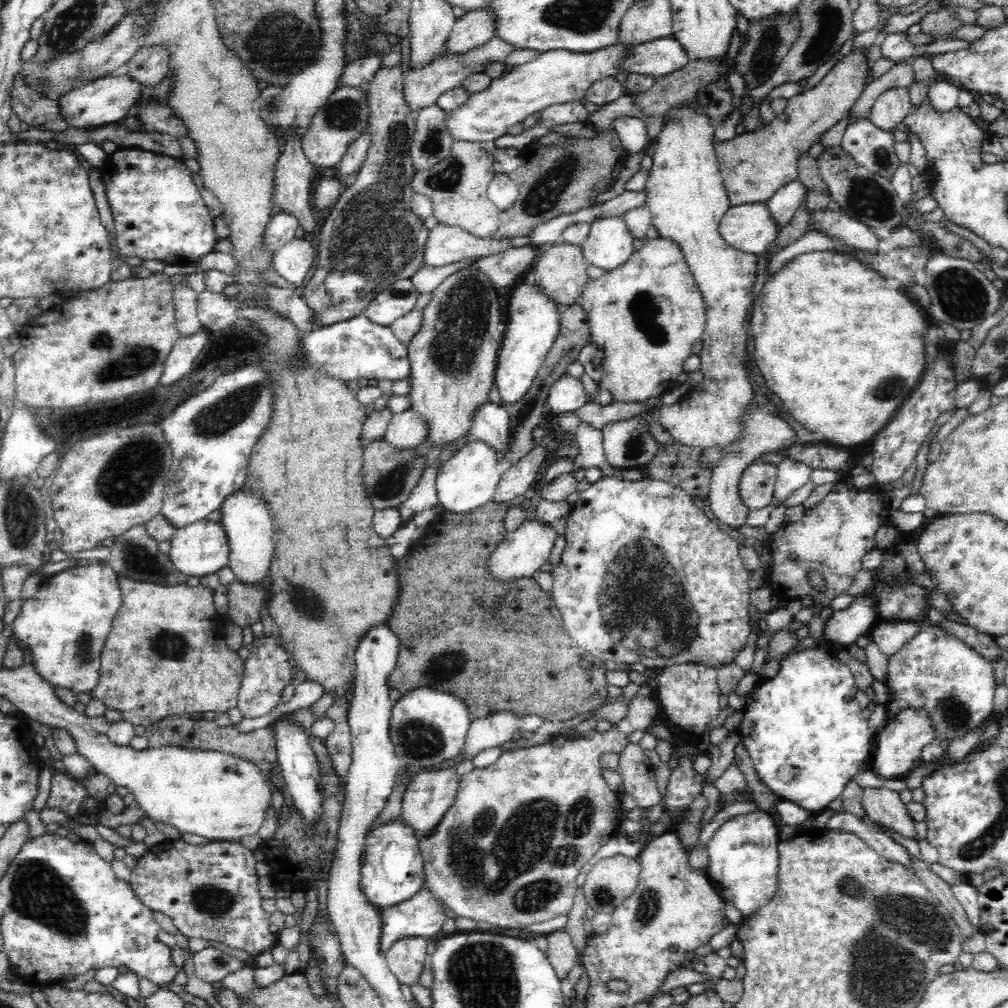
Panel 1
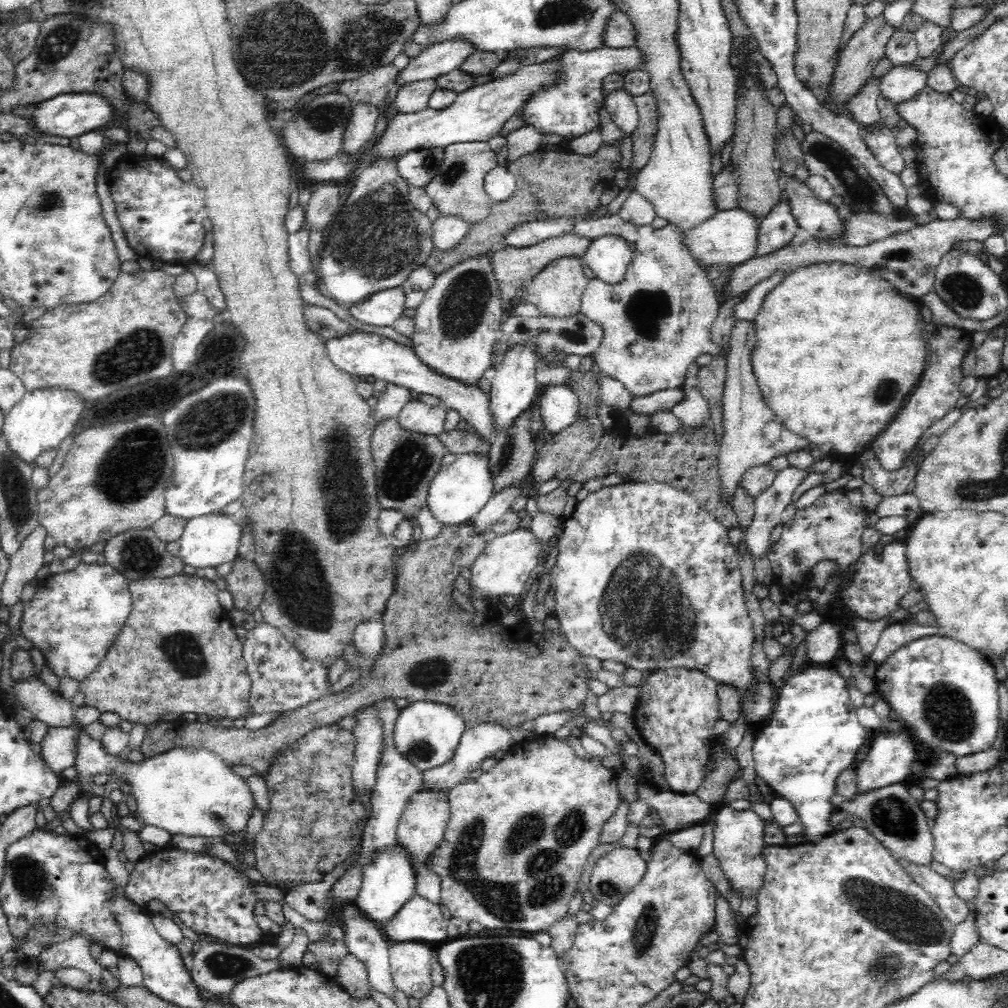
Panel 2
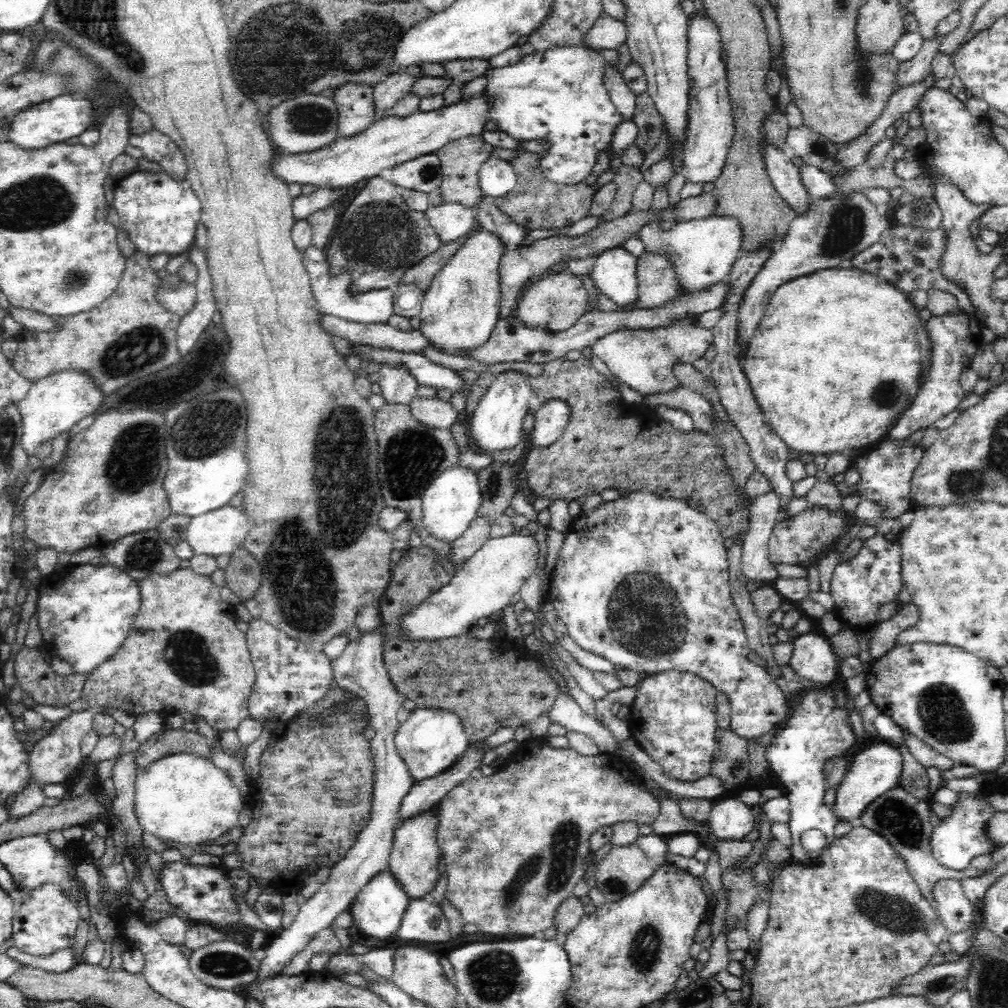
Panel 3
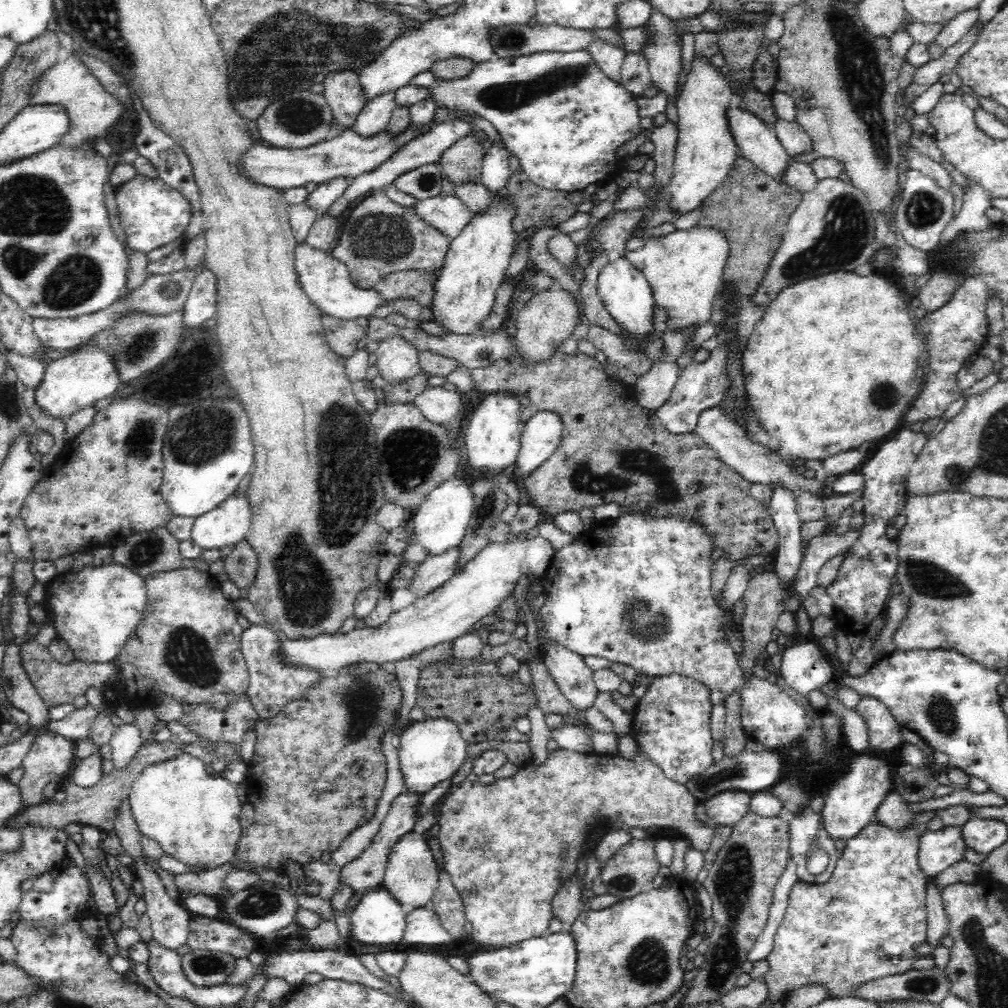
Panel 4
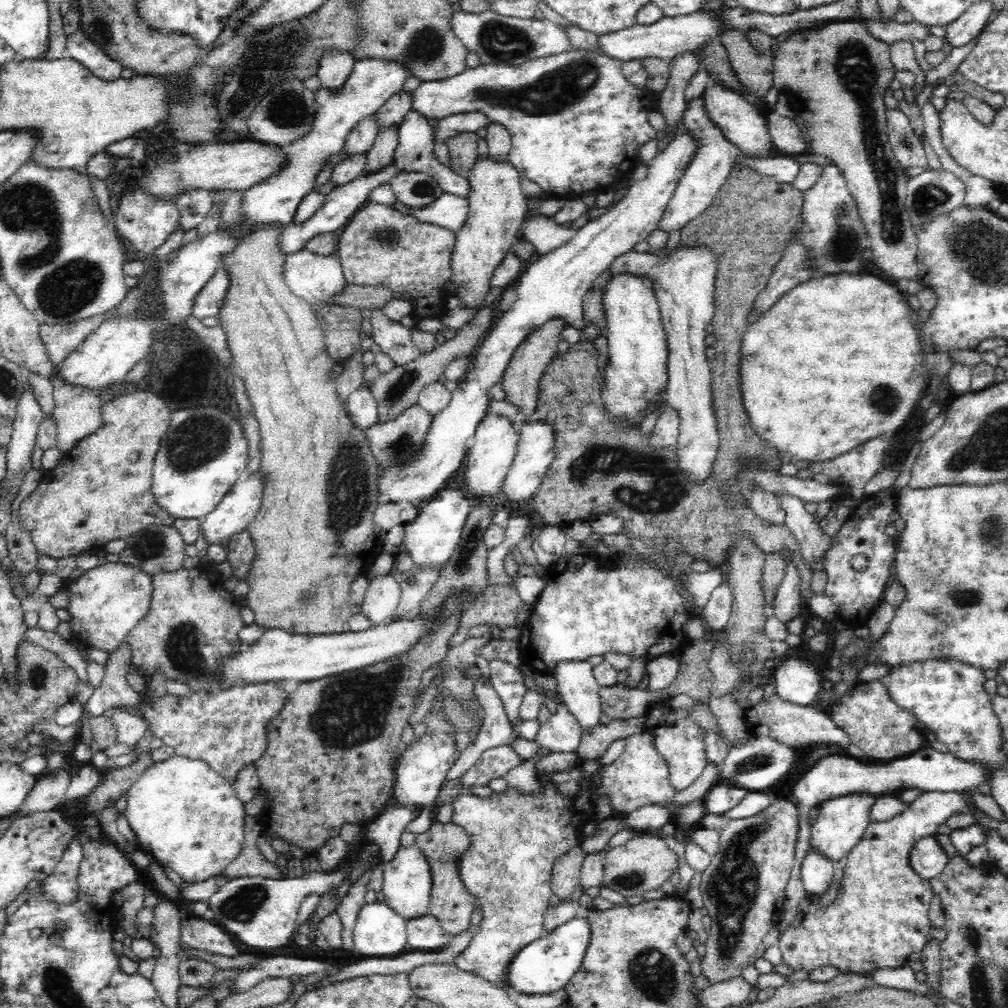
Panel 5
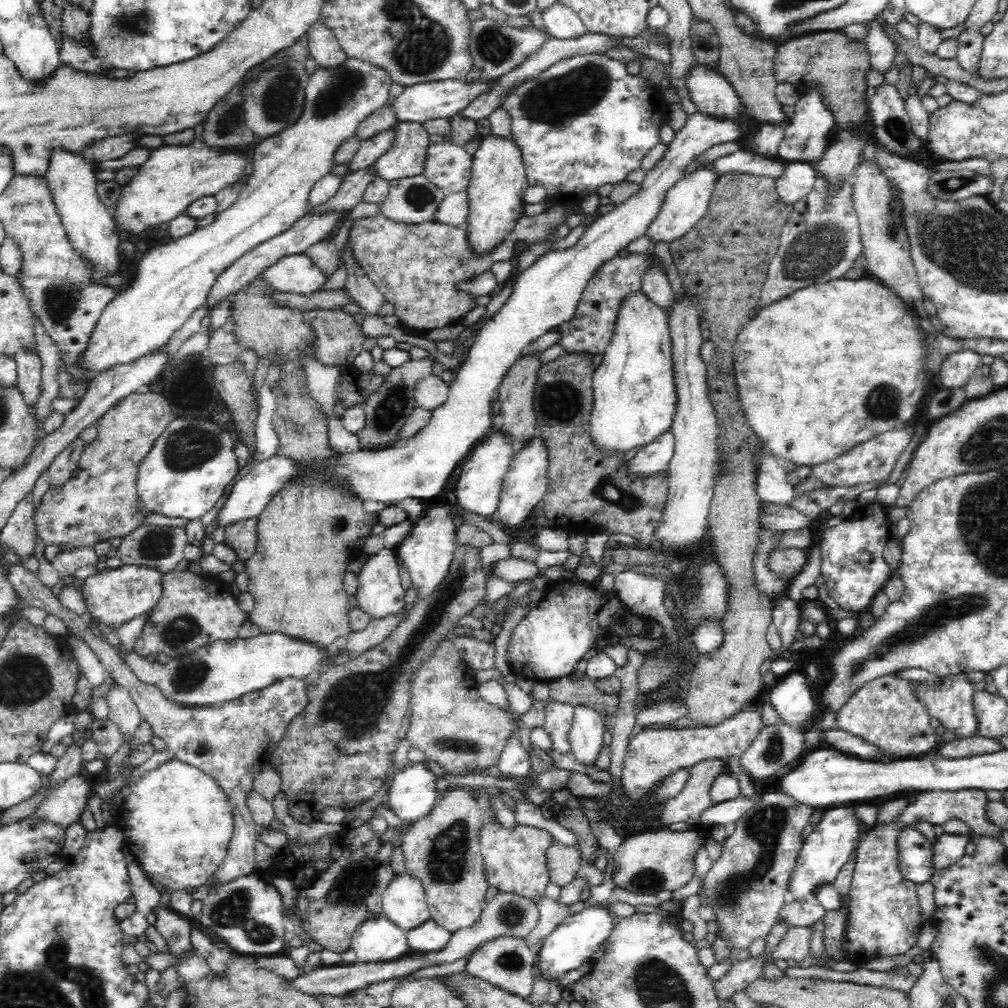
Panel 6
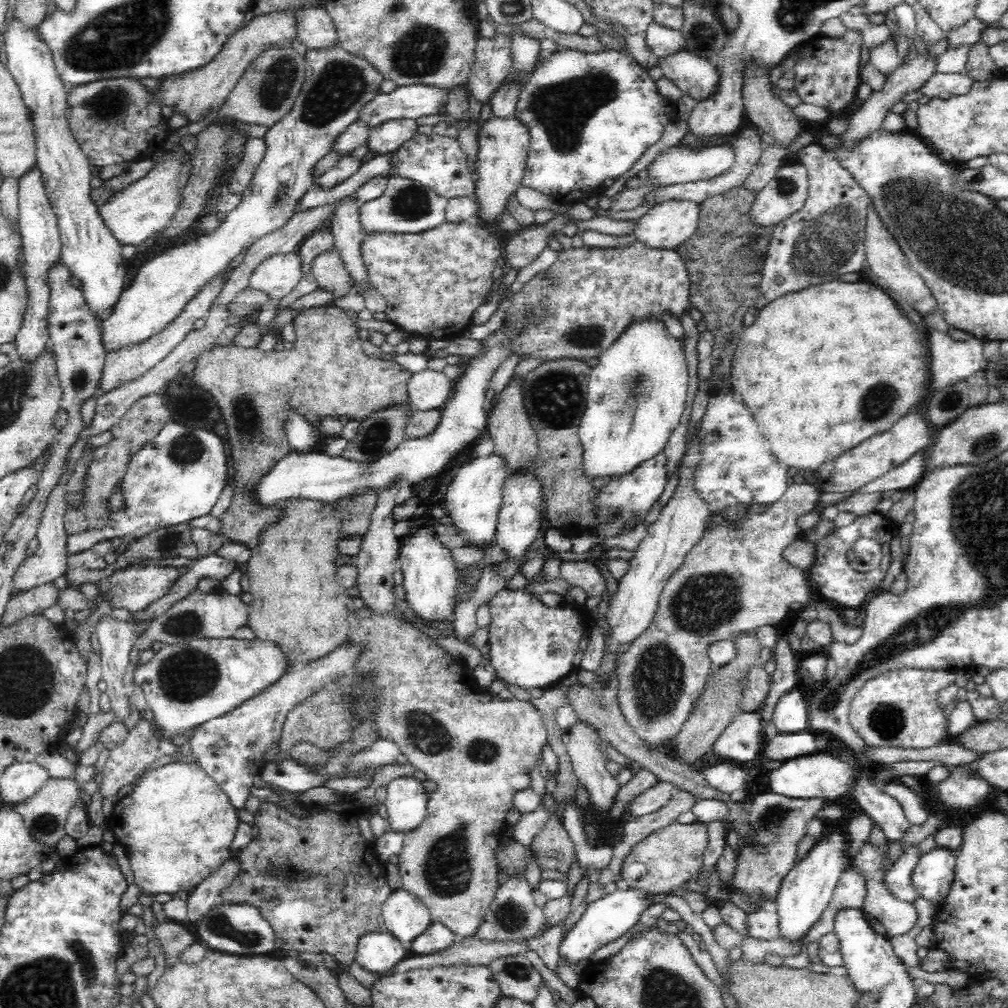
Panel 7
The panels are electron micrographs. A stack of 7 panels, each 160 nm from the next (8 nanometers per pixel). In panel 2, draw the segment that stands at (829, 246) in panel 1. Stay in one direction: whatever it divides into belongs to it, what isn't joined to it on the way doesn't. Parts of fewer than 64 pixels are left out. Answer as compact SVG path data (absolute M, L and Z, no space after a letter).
M778 270L768 276L768 278L760 280L756 286L753 286L747 292L747 297L734 308L735 317L738 318L738 320L748 321L755 330L755 317L758 314L758 310L760 310L762 300L766 298L768 292L770 292L784 276L786 276L786 272Z

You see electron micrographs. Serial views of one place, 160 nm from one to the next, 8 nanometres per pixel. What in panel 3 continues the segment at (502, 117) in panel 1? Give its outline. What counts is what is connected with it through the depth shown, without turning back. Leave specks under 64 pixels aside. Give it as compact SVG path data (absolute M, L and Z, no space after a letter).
M480 94L461 98L458 102L444 105L438 110L418 110L408 116L384 117L374 121L365 131L353 137L342 137L328 146L308 151L304 154L276 156L272 158L273 174L287 184L312 184L319 189L338 190L386 174L396 165L434 153L449 142L469 136L480 136L486 131L486 123L491 120L491 104Z

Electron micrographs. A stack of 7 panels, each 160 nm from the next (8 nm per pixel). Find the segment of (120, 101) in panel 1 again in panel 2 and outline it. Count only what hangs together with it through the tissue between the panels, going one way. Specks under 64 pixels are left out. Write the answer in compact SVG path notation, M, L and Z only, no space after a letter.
M95 93L60 94L54 98L37 103L32 118L32 125L36 130L52 136L80 136L90 131L104 130L112 120L113 106L107 98Z

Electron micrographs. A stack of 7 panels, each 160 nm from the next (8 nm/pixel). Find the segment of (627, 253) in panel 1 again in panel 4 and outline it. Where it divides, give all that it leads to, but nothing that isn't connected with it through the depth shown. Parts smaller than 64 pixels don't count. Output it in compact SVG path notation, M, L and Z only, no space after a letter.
M625 255L611 257L597 276L597 291L613 319L631 336L654 334L652 329L653 292L645 274L632 265Z

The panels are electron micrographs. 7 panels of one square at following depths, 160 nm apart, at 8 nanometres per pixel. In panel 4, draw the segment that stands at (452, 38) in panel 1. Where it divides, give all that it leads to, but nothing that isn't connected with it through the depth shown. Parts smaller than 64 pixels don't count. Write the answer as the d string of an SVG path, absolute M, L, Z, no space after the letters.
M394 91L368 100L357 116L353 129L358 134L366 136L372 136L380 130L385 130L392 116L392 111L396 107L396 92Z

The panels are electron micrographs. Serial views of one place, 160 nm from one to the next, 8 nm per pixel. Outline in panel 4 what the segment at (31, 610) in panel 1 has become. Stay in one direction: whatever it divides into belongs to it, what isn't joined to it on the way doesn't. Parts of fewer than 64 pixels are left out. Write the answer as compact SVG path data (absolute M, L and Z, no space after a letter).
M117 563L98 566L98 568L86 565L80 572L67 571L57 574L44 586L45 597L42 604L48 614L47 620L55 630L55 638L66 642L72 650L74 661L85 663L113 662L138 626L147 598L144 577Z

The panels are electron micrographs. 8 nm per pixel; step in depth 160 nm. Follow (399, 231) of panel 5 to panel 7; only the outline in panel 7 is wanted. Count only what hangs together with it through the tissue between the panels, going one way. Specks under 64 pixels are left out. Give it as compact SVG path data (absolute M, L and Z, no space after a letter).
M444 222L436 229L410 234L362 232L361 257L373 287L387 301L387 320L406 333L426 339L453 340L472 324L472 314L484 304L497 283L492 280L492 271L502 256L502 244L488 230L470 226L468 222L458 224Z

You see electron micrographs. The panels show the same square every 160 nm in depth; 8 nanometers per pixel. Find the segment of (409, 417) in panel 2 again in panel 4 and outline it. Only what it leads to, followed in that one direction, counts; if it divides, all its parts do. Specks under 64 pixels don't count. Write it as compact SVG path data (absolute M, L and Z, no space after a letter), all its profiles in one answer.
M428 387L424 392L414 397L412 403L420 409L420 412L428 419L429 422L444 426L446 422L454 422L453 418L459 415L461 396L456 391L448 391L441 387Z

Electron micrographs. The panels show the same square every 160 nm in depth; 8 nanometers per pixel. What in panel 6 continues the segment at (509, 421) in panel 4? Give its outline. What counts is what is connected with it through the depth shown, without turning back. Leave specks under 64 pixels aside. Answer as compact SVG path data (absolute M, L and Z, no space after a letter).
M494 431L479 442L478 445L472 450L468 462L462 466L462 472L458 476L456 482L456 498L458 504L462 508L466 508L468 512L474 512L478 516L492 516L498 508L498 496L500 496L503 488L504 477L510 469L511 462L515 452L512 451L512 440L506 435L497 434Z

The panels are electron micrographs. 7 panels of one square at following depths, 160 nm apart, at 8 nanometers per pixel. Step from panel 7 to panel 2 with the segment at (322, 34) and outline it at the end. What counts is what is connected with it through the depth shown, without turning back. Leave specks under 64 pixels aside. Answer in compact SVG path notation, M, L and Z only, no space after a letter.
M355 103L353 113L344 133L341 152L355 153L361 151L365 142L372 138L376 122L378 122L378 107L374 105Z

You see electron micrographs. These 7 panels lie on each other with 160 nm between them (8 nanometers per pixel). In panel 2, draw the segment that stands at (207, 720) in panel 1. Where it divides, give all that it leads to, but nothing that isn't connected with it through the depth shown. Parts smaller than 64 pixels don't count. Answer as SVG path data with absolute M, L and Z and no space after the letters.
M470 518L470 520L464 524L456 526L443 526L436 538L430 538L430 540L420 539L419 541L412 542L406 547L403 554L395 559L395 566L397 568L395 591L388 599L382 617L379 618L383 621L384 625L385 645L383 646L383 651L381 652L379 659L372 664L372 668L370 668L370 672L368 672L368 674L365 674L364 672L364 674L362 674L362 676L360 676L356 682L352 683L342 692L322 696L317 700L306 704L306 706L299 707L297 710L282 713L277 719L268 724L268 726L264 726L264 728L260 728L260 730L248 730L245 726L237 729L234 726L226 728L214 725L208 726L208 724L198 724L198 728L200 728L200 732L198 732L198 734L200 734L200 746L202 746L202 748L206 748L206 750L209 750L210 752L215 752L228 765L250 766L250 768L254 768L254 770L257 772L263 773L265 770L268 770L271 767L276 754L280 753L280 750L288 749L289 746L292 746L293 742L296 742L299 738L302 738L305 734L308 734L312 729L320 726L331 725L333 722L336 722L336 720L340 720L340 718L352 716L352 714L363 707L382 702L382 700L386 699L406 698L409 704L419 701L431 701L448 705L448 707L451 707L460 713L460 716L462 716L464 719L466 729L474 728L474 726L478 726L478 724L482 724L482 722L493 721L498 722L504 726L504 728L514 729L518 728L518 726L523 722L532 721L534 718L540 715L552 713L577 713L579 711L579 707L584 705L585 701L587 700L586 697L590 691L589 680L596 677L597 673L589 669L586 666L586 663L582 661L583 655L580 654L569 643L567 636L563 630L561 630L560 624L558 624L557 628L554 626L554 630L551 630L551 628L547 626L548 622L544 622L544 620L542 620L542 622L538 624L534 623L534 628L531 628L529 624L524 624L524 622L521 622L521 624L516 624L511 629L506 629L506 627L501 624L500 619L494 618L494 620L490 620L490 618L486 618L486 626L484 626L484 624L475 626L472 618L462 618L462 616L458 616L458 614L448 613L452 607L460 607L460 605L458 605L457 602L452 599L452 592L455 589L454 582L456 582L456 578L458 578L459 575L466 575L472 570L474 562L476 562L478 556L482 554L481 552L484 550L487 542L490 541L493 536L492 524L490 524L488 528L484 528L484 530L477 532L477 530L475 530L473 518Z

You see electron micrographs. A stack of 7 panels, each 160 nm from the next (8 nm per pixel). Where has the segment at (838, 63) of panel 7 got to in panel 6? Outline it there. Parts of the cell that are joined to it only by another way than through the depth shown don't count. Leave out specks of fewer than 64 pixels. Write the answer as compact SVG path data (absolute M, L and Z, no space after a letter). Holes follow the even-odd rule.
M806 87L806 92L793 106L794 113L787 118L783 139L779 142L777 158L787 162L812 163L824 156L830 145L828 134L834 126L834 115L832 110L824 106L824 100L820 97L816 87ZM817 173L813 189L806 197L795 202L789 214L788 222L782 228L777 253L770 261L759 302L751 310L751 318L756 318L764 307L771 305L774 301L780 301L782 298L791 296L800 288L840 278L846 270L852 270L852 262L862 252L860 232L858 230L858 218L856 218L854 208L852 208L852 184L850 182L843 184L837 193L828 197L827 182L824 181L823 174Z

